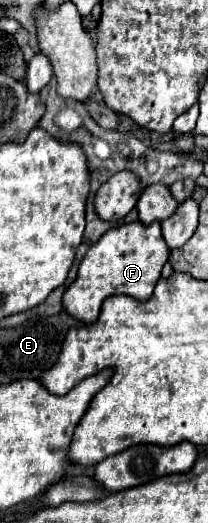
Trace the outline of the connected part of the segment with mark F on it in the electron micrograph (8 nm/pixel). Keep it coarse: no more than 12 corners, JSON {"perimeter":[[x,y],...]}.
{"perimeter":[[160,222],[110,228],[64,292],[76,320],[112,294],[148,300],[170,250]]}

